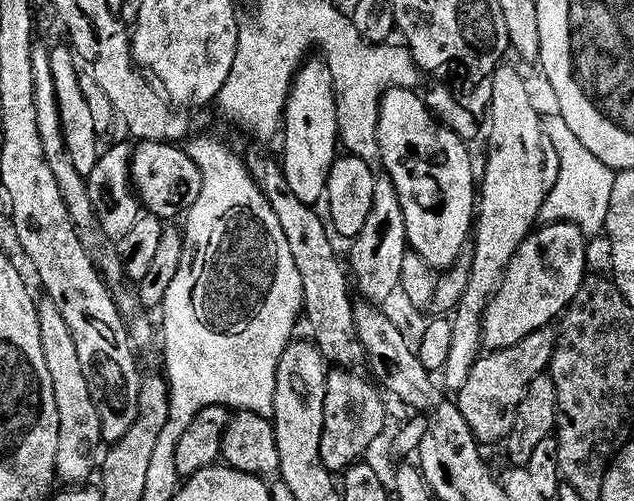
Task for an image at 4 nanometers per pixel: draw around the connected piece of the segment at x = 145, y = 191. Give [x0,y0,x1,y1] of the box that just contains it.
[131,141,201,222]

